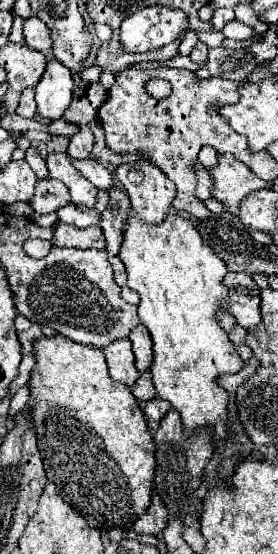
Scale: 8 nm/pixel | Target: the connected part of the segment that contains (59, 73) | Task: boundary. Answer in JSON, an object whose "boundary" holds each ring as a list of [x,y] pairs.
{"boundary":[[[49,56],[47,70],[39,84],[35,86],[37,100],[37,118],[53,122],[63,116],[73,98],[73,76],[71,70],[61,66],[57,58]]]}

